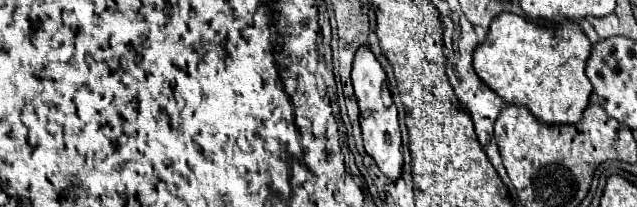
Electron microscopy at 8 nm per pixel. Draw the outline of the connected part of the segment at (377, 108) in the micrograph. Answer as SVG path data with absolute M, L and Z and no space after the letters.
M361 47L355 55L355 63L353 63L353 71L351 71L351 79L353 79L353 89L355 89L355 97L357 97L357 105L359 105L359 123L361 123L361 133L363 133L363 147L367 151L369 157L373 157L373 161L377 163L377 167L381 169L381 173L385 177L389 177L391 181L397 181L403 173L403 155L401 155L401 131L399 131L399 121L397 121L397 107L387 107L383 103L383 85L385 85L385 71L379 65L379 61L375 59L375 55L369 51L369 47Z

